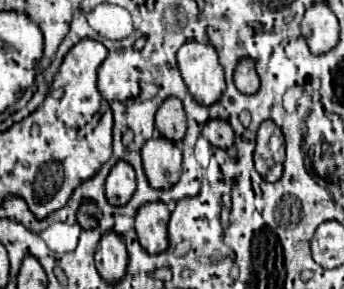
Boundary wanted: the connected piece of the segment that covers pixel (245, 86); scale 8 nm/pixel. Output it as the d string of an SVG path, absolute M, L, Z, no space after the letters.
M242 58L238 62L236 72L234 72L234 84L244 94L254 94L258 90L260 80L256 74L256 66L254 66L254 62L250 62L250 58Z

